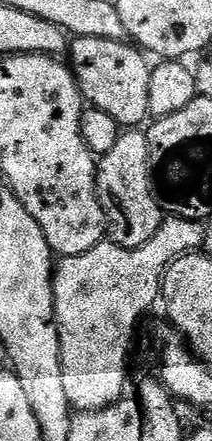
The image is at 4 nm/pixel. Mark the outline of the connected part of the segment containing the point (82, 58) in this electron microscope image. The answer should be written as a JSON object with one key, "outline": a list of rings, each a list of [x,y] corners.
{"outline":[[[78,36],[71,41],[71,56],[70,67],[76,75],[80,94],[91,107],[106,110],[121,126],[140,126],[144,119],[149,119],[152,68],[149,57],[139,47],[123,40]]]}

